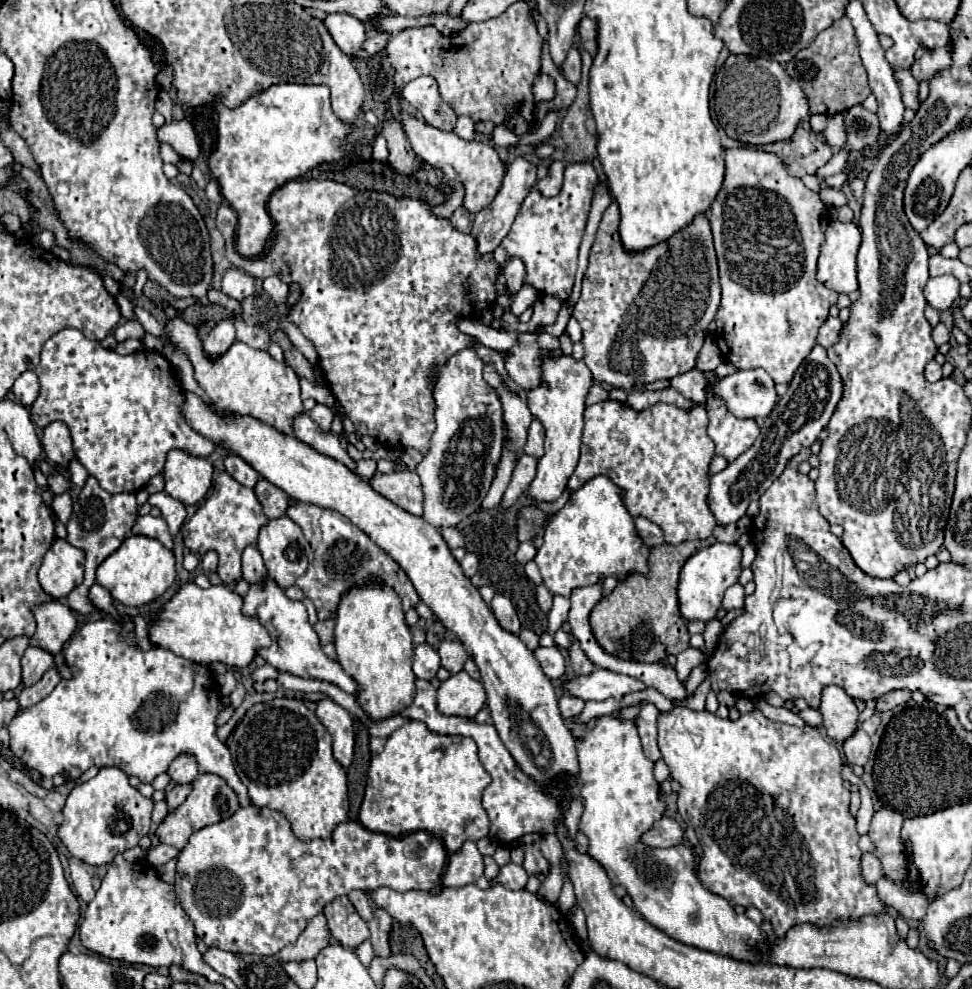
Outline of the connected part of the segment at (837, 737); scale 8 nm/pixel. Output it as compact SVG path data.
M838 685L822 691L820 709L826 735L836 743L844 743L858 729L858 709L854 699Z

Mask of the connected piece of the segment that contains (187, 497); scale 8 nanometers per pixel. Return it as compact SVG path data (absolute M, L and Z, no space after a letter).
M172 449L162 473L166 481L164 491L184 505L196 505L208 493L212 473L214 469L204 457L194 457L190 453L182 453L180 449Z

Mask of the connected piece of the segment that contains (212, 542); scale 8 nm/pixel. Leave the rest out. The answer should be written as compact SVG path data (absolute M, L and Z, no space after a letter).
M222 471L216 481L214 481L214 487L212 487L212 493L210 497L198 507L198 511L184 523L184 529L182 529L182 537L184 537L184 545L192 551L192 553L198 553L198 555L204 555L206 551L216 551L220 561L218 561L218 575L224 583L238 583L242 579L242 569L240 569L240 557L242 557L242 551L248 547L248 545L254 545L256 543L256 537L258 537L258 531L268 523L268 517L264 515L262 511L262 505L260 501L256 499L256 493L254 489L250 487L244 487L240 485L232 475L228 475L226 471Z

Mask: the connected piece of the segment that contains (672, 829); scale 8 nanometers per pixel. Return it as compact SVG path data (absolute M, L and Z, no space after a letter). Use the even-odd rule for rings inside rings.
M662 817L660 821L654 823L652 829L648 829L642 835L642 845L646 847L674 847L678 843L682 843L684 831L680 829L680 825L670 819L670 817Z

